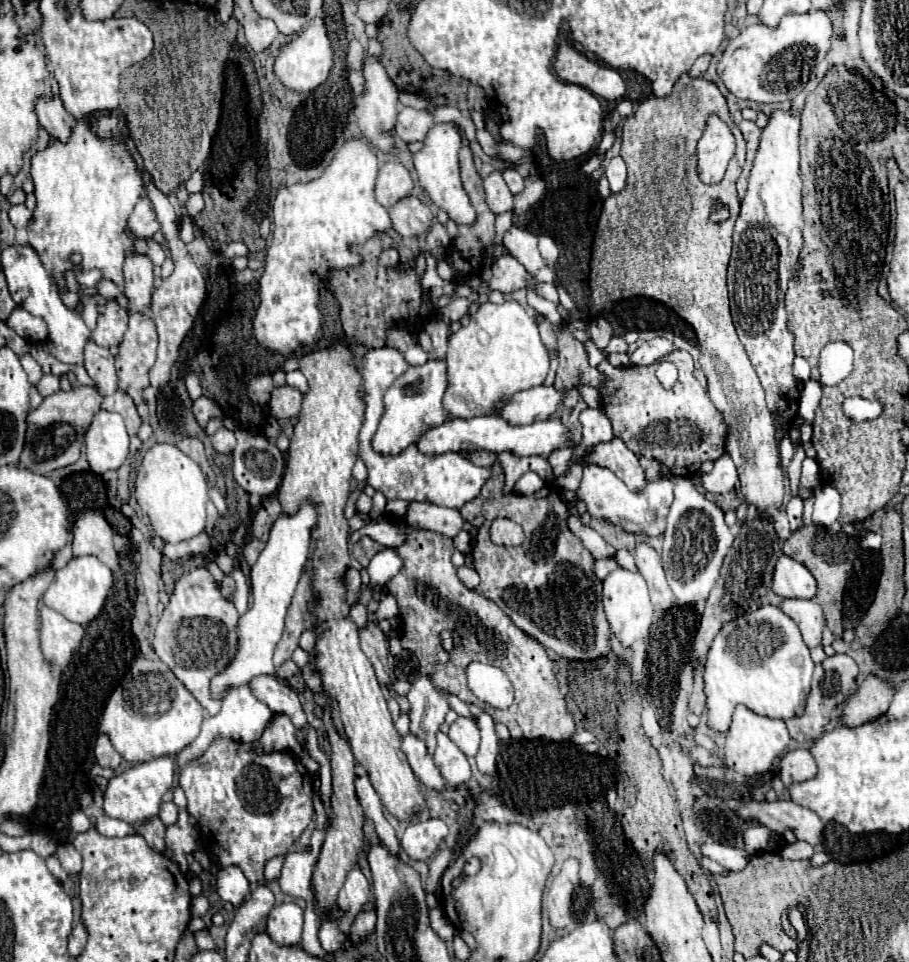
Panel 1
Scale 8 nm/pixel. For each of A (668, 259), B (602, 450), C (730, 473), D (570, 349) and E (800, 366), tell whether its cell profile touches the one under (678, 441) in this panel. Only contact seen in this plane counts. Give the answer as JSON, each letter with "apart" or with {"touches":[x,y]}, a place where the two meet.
{"A":{"touches":[722,415]},"B":{"touches":[626,445]},"C":{"touches":[719,457]},"D":{"touches":[605,374]},"E":"apart"}

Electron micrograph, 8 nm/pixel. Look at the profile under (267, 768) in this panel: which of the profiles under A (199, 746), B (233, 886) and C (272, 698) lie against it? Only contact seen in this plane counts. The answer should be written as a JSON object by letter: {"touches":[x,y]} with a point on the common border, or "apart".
{"A":{"touches":[232,739]},"B":{"touches":[242,872]},"C":"apart"}

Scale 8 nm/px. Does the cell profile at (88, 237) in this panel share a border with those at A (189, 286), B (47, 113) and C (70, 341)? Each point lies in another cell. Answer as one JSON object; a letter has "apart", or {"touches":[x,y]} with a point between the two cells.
{"A":{"touches":[144,183]},"B":{"touches":[68,136]},"C":{"touches":[41,260]}}

